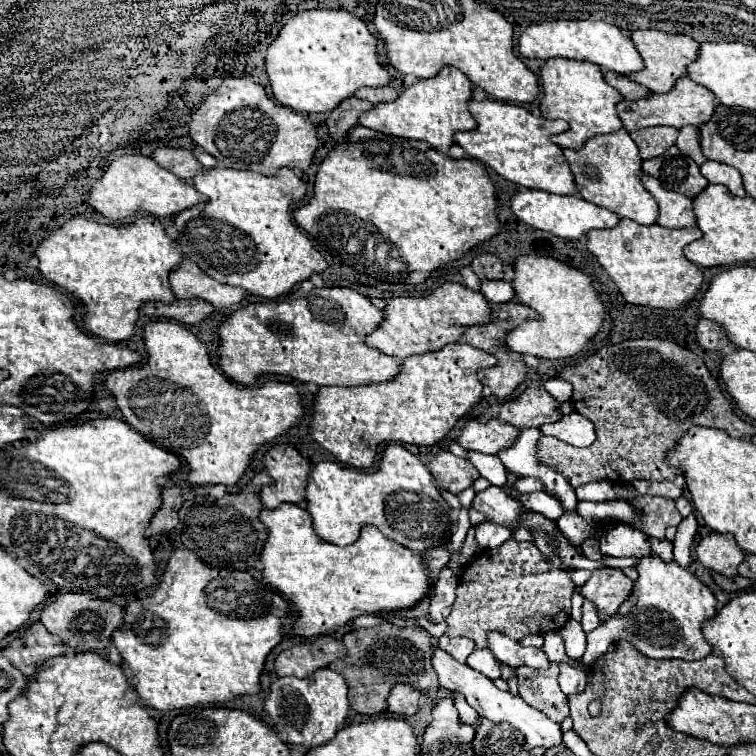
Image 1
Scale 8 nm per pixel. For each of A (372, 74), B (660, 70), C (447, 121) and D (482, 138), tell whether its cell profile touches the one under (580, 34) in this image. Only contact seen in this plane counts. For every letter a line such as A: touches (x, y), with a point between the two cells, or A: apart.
A: apart
B: touches (638, 52)
C: apart
D: apart

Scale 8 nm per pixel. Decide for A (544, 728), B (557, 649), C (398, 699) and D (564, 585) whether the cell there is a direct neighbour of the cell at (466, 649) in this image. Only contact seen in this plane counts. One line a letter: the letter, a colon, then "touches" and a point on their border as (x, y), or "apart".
A: touches (451, 654)
B: apart
C: apart
D: touches (462, 636)

